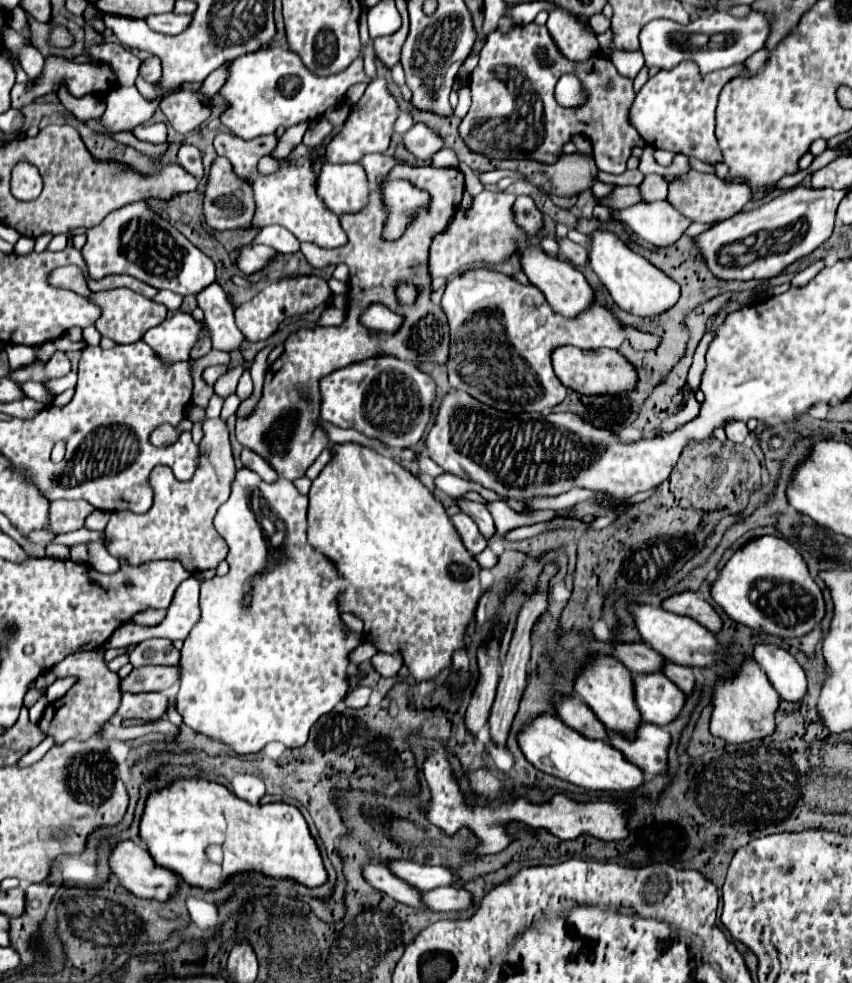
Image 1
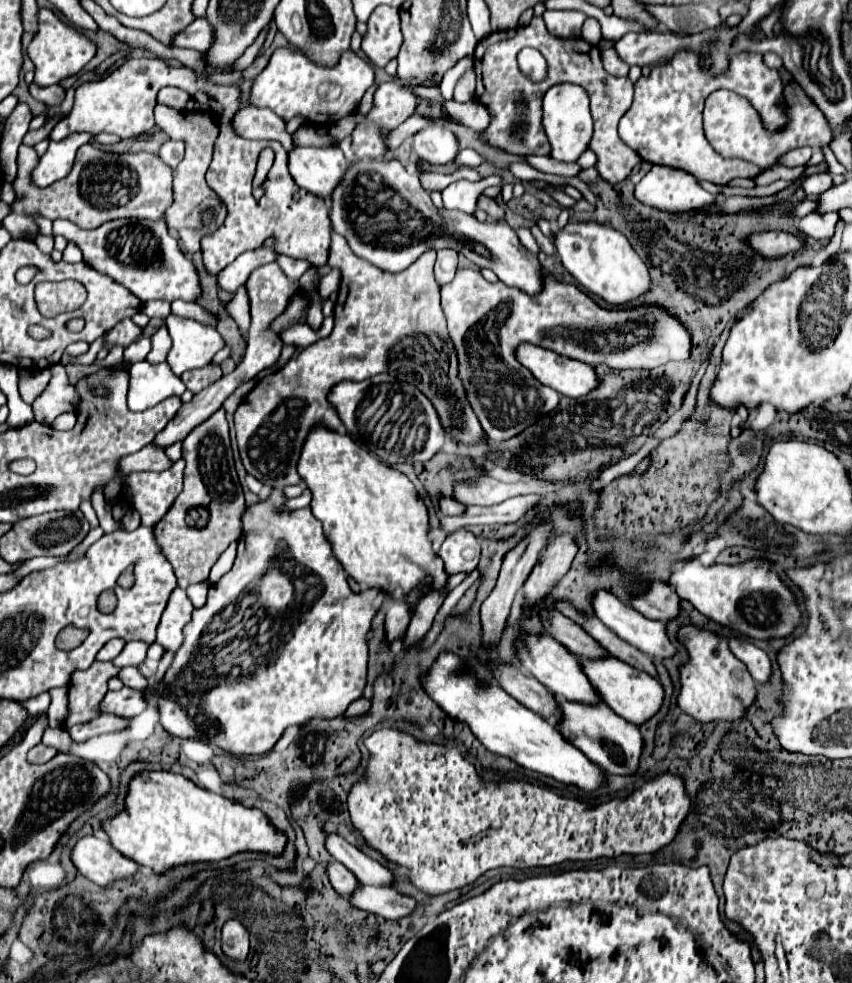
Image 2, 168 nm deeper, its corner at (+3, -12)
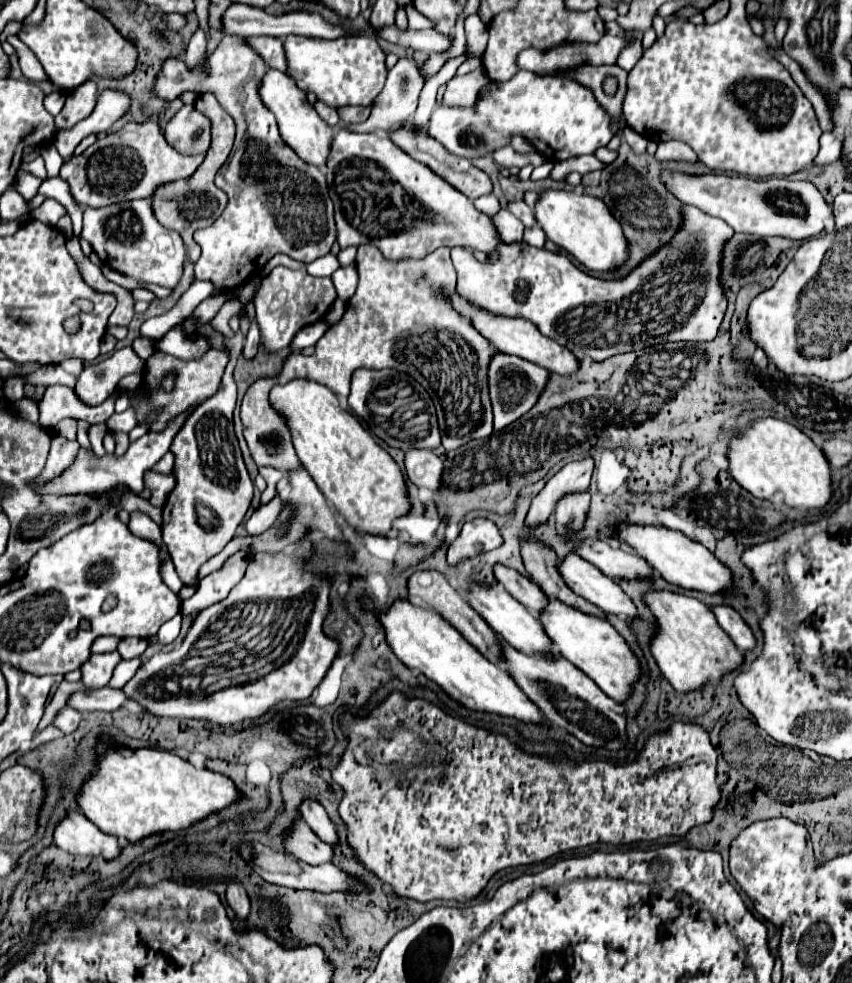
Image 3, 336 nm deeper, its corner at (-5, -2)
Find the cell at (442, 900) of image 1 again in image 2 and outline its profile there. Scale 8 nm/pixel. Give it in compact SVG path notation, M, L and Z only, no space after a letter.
M357 884L357 888L349 896L349 904L357 906L357 910L365 910L383 916L387 920L399 920L411 914L415 908L413 898L401 896L393 888L365 886L365 884Z

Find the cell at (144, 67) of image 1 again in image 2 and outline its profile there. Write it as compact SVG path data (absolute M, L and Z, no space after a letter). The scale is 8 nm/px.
M161 88L159 92L159 104L165 104L169 108L185 110L187 102L189 102L189 94L179 88Z

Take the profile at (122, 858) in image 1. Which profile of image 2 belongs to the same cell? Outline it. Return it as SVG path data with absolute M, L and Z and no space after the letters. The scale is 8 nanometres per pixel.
M99 832L79 838L71 848L71 860L77 872L99 886L107 886L117 878L127 878L137 872L137 864L119 854Z

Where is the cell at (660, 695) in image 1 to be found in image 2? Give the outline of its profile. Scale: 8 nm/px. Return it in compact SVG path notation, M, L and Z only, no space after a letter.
M577 656L577 658L583 666L583 672L587 672L587 680L591 680L591 684L593 684L595 692L601 696L601 700L607 706L611 706L611 710L615 710L615 714L619 714L627 722L643 724L661 708L663 688L647 672L637 670L637 668L621 662L615 656L605 656L605 658L597 658L597 660L589 660L583 656Z

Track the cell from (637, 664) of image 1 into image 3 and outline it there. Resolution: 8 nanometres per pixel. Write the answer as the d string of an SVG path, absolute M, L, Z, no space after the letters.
M495 566L495 578L511 592L513 598L523 602L529 608L529 612L533 612L537 618L543 614L543 608L547 608L547 602L549 602L547 594L517 570Z

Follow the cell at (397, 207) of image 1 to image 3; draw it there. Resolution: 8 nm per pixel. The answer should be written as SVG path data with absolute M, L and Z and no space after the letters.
M347 130L337 132L333 140L331 160L327 164L327 184L331 188L331 200L335 204L335 222L339 226L337 240L341 250L347 246L373 244L387 260L399 262L407 258L425 258L441 246L471 248L493 258L497 256L497 248L505 244L491 216L479 212L467 196L447 184L431 168L411 158L383 134L353 134Z

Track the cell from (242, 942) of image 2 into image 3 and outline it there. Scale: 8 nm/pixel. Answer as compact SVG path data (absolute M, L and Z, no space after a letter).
M231 882L227 888L227 904L235 912L235 922L245 922L249 916L249 898L245 894L245 888L239 882Z

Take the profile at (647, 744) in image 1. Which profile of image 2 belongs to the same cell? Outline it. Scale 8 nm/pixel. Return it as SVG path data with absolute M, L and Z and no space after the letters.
M557 698L557 706L563 712L563 720L557 724L559 732L567 742L577 746L591 762L603 768L607 774L633 774L639 766L639 756L643 750L643 740L639 728L623 718L619 718L609 706L599 704L583 704L583 702L567 702Z

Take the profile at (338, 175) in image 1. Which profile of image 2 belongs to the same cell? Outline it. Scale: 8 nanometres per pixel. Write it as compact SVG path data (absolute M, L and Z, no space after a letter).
M295 144L289 152L289 172L293 180L325 200L329 200L329 194L339 184L345 170L347 160L341 148L311 148Z

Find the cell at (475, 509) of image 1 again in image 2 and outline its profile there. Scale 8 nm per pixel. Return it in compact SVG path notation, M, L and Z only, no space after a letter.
M441 496L439 498L439 510L445 514L445 516L453 516L453 514L461 514L465 510L465 506L461 502L457 502L455 498L447 498L447 496Z

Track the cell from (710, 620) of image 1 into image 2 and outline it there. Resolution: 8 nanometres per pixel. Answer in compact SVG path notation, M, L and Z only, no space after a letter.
M651 580L645 592L629 596L629 604L651 620L671 620L679 614L679 596L661 580Z

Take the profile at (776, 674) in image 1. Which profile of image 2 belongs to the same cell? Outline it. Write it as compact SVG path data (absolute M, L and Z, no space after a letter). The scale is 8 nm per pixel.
M729 638L729 650L735 654L735 658L739 658L747 666L755 682L767 682L771 674L771 662L769 662L769 656L761 648L757 648L755 644L747 640Z

